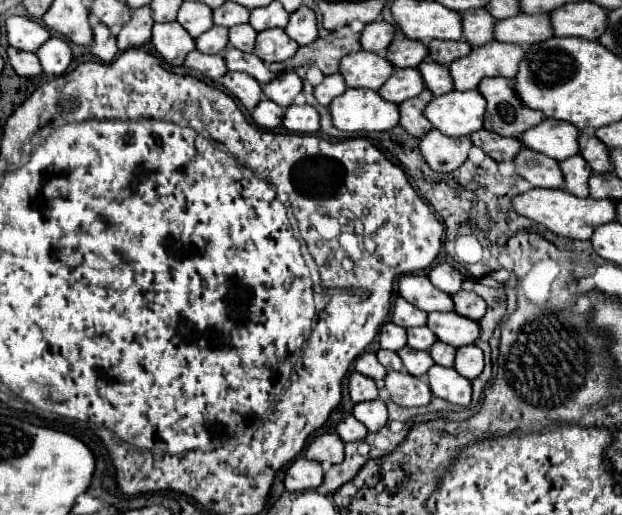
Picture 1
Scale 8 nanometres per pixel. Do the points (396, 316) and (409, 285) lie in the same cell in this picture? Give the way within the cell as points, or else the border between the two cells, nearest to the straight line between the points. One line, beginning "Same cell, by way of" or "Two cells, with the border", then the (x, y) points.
Two cells, with the border (399, 296), (406, 299), (417, 309), (421, 309), (421, 311), (428, 314)

